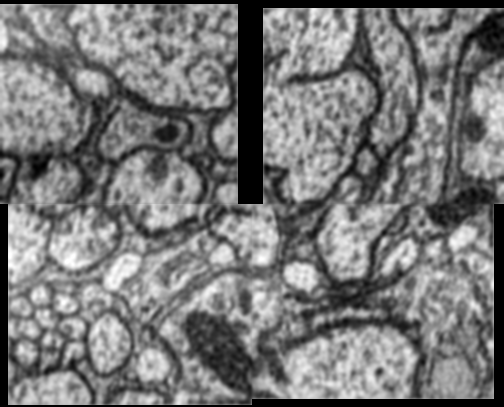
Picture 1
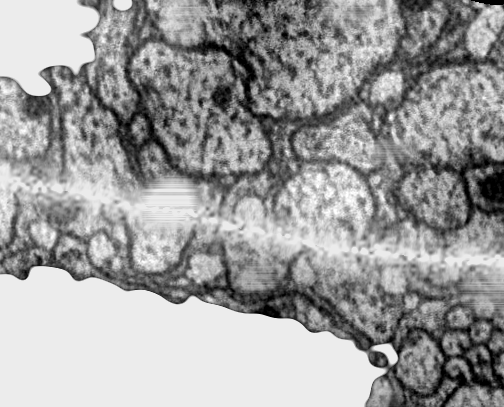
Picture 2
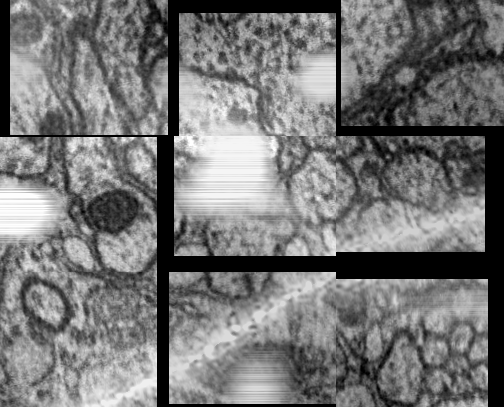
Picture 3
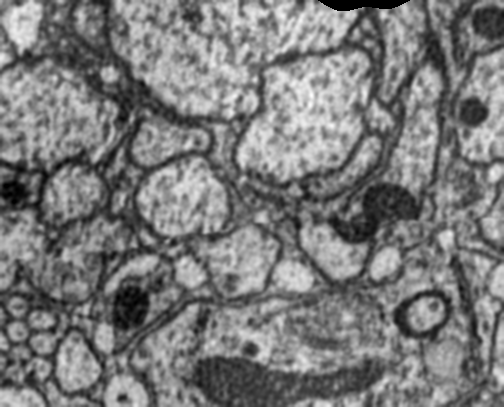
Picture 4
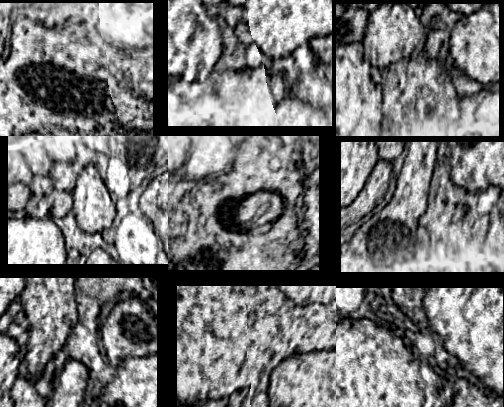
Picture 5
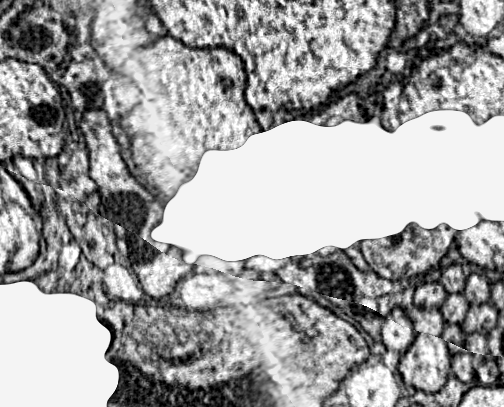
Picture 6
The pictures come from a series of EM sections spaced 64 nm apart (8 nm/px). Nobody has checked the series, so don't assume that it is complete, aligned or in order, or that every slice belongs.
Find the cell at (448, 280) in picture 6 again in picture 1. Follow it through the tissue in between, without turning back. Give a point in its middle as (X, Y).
(40, 296)

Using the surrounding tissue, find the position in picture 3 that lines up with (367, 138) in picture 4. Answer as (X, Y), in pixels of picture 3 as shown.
(136, 145)

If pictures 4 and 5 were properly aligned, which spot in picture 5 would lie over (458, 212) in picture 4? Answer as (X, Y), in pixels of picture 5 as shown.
(453, 248)

